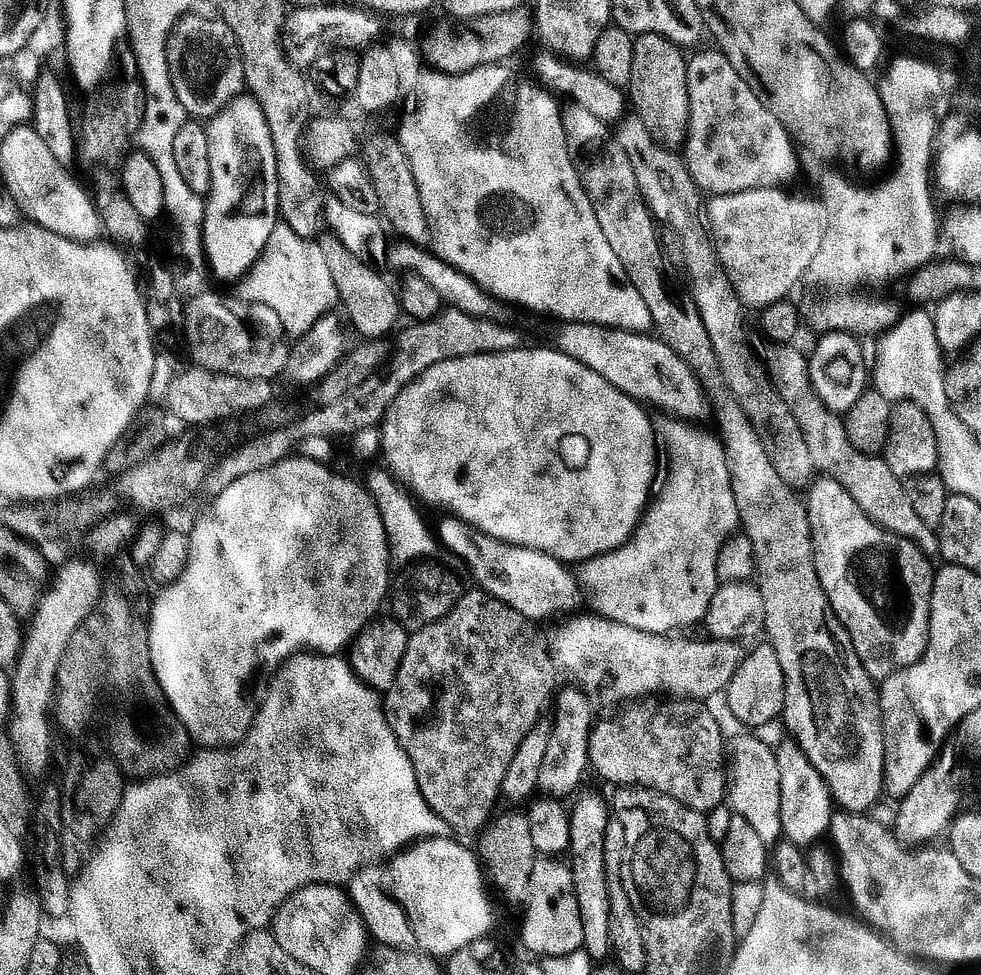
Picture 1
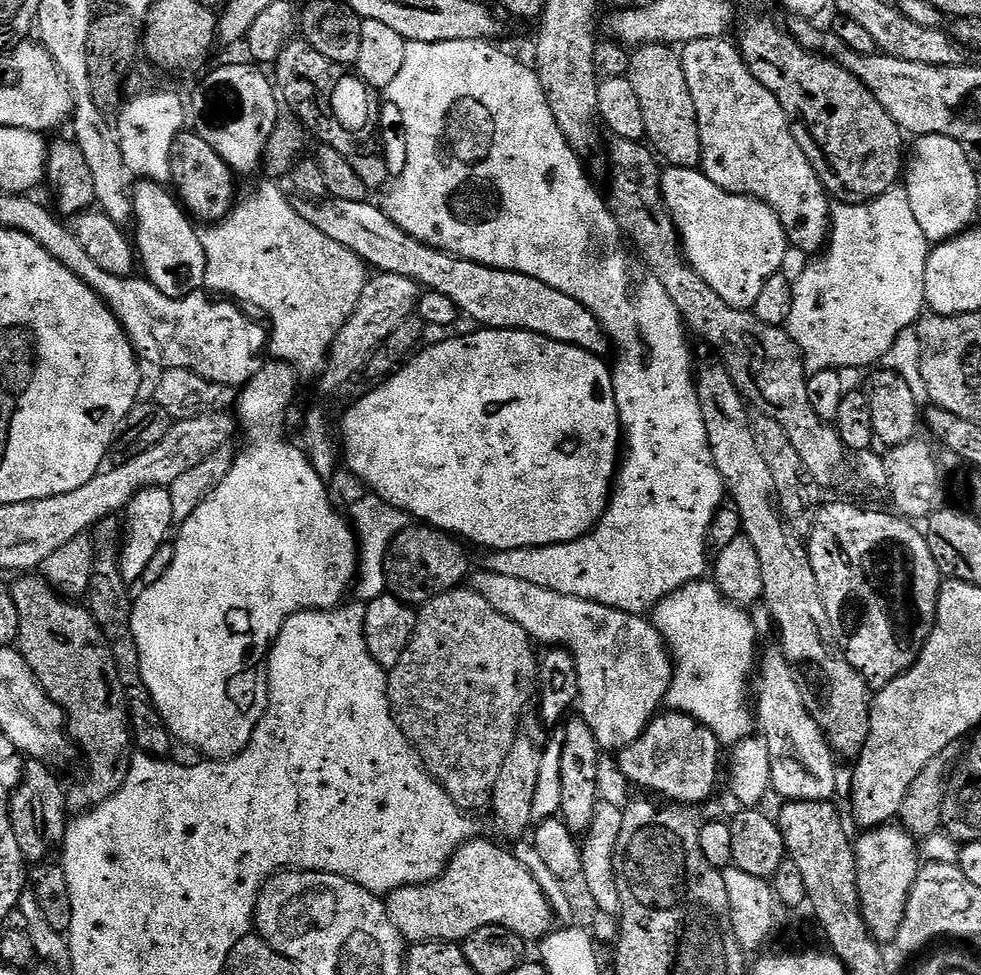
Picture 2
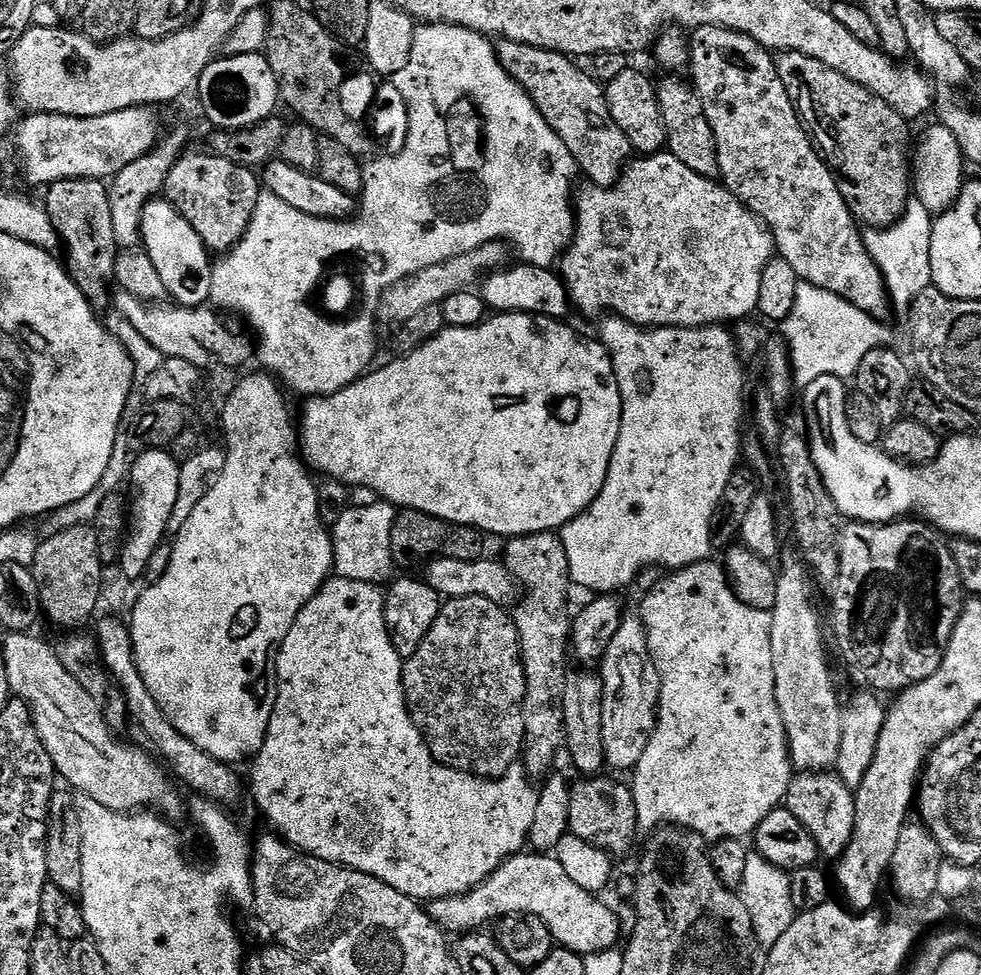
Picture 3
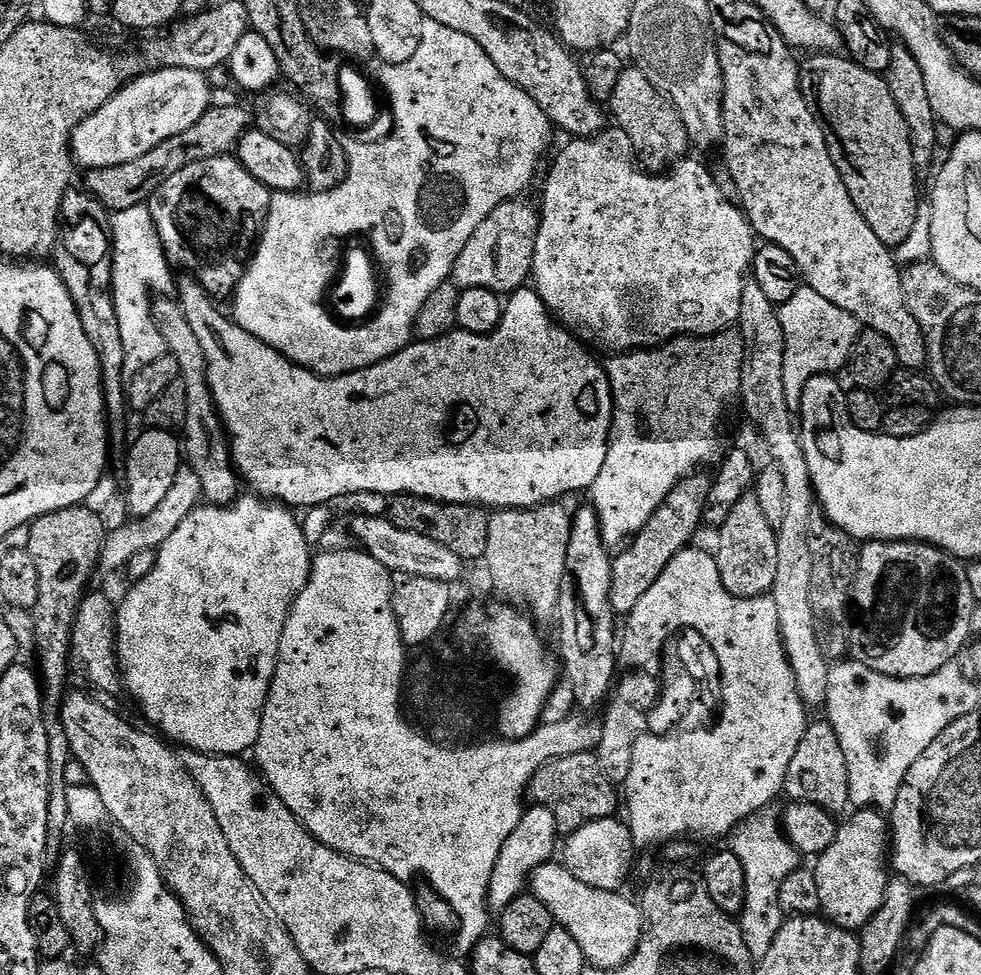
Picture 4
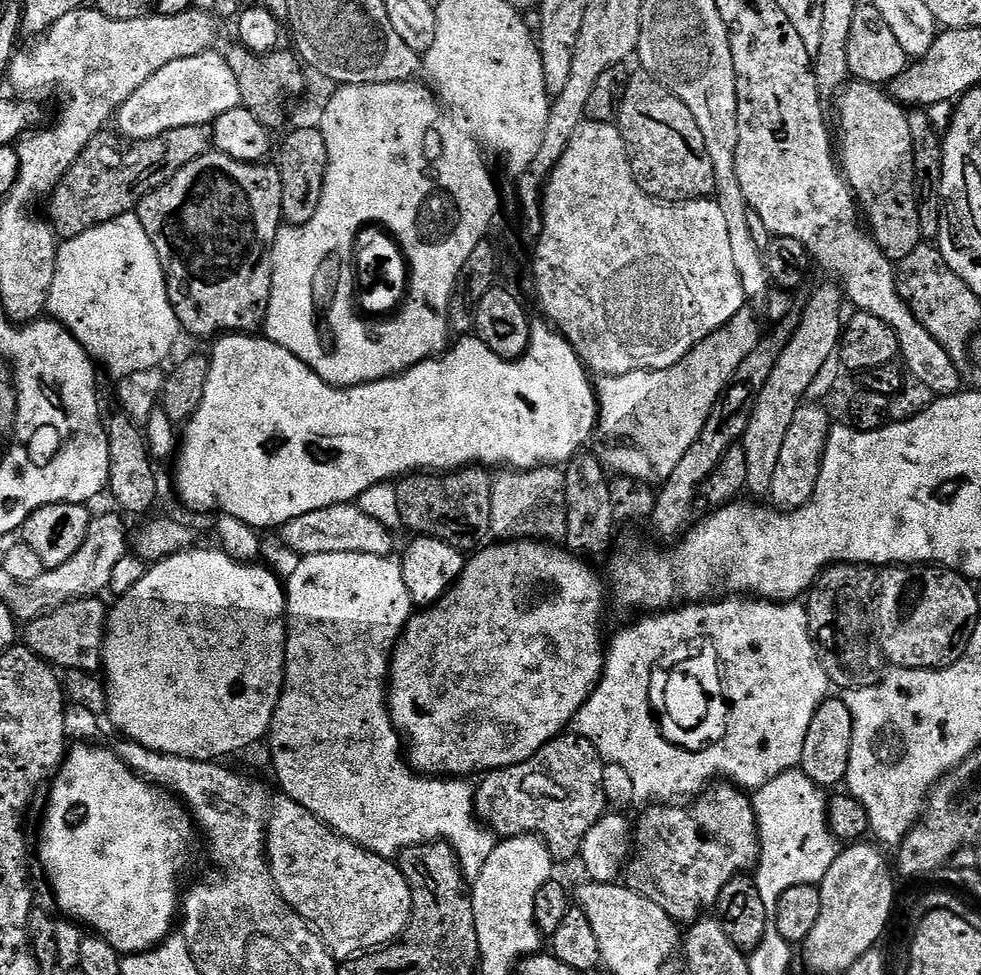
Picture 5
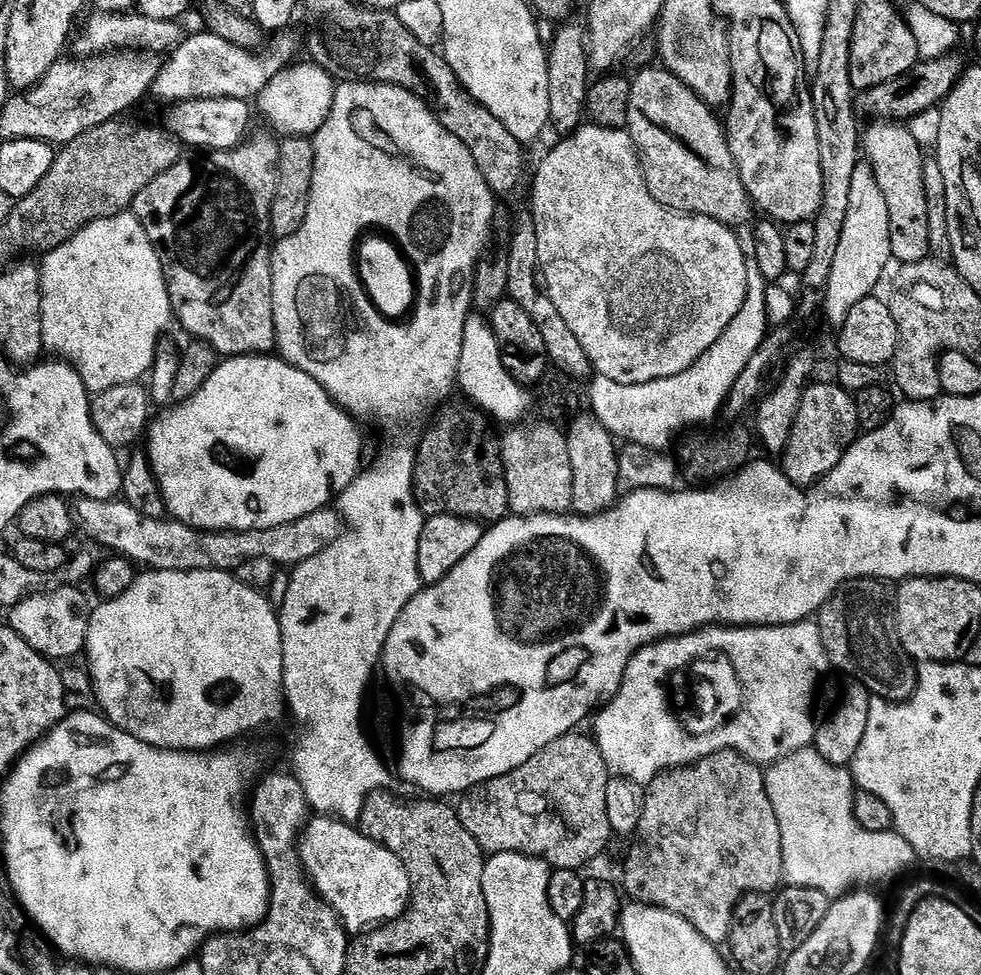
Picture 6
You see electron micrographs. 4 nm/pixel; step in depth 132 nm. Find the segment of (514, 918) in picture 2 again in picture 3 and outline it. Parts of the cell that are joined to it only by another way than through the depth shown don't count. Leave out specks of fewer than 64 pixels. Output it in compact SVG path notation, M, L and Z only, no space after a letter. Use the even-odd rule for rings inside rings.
M552 854L509 856L471 892L460 896L448 896L445 900L433 900L426 911L432 923L445 933L468 934L480 930L484 923L495 922L502 916L523 914L539 920L548 935L561 948L569 948L577 954L589 954L611 949L616 943L616 916L593 893L574 886L566 878L566 870Z

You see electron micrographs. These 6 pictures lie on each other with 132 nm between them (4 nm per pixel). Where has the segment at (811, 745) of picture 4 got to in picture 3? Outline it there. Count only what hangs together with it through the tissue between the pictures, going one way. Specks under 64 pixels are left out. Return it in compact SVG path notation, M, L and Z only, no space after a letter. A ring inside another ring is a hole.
M831 771L800 772L788 783L786 806L794 818L811 834L817 849L835 857L852 836L856 798L854 792L845 786L839 776Z

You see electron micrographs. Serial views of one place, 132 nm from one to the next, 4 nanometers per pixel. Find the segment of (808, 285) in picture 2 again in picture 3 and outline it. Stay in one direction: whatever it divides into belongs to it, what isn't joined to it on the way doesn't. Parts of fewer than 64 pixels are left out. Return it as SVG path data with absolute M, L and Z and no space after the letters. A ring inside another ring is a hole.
M909 199L904 217L888 228L874 228L863 233L864 244L874 258L888 286L888 294L893 305L904 310L911 309L927 288L932 287L930 270L930 238L934 223L933 213L919 200ZM801 291L794 298L794 310L782 322L782 340L792 362L795 383L800 386L823 376L855 377L856 368L865 358L889 343L887 334L880 332L877 317L858 310L833 292L823 293L822 299L824 304L811 304Z

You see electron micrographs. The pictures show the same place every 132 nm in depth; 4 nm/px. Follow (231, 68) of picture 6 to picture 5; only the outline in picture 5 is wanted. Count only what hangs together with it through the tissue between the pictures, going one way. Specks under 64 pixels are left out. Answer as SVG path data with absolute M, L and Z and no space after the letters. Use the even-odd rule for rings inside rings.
M211 50L194 58L170 62L151 76L123 104L118 113L121 137L133 140L152 140L163 132L178 130L182 126L208 126L226 110L241 107L240 87L228 59Z

